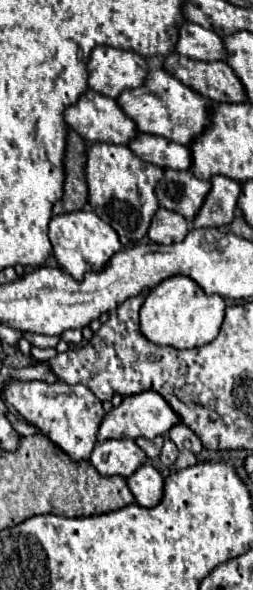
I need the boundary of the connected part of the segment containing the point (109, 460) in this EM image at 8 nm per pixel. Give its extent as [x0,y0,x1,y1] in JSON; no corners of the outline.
[90,438,146,478]

